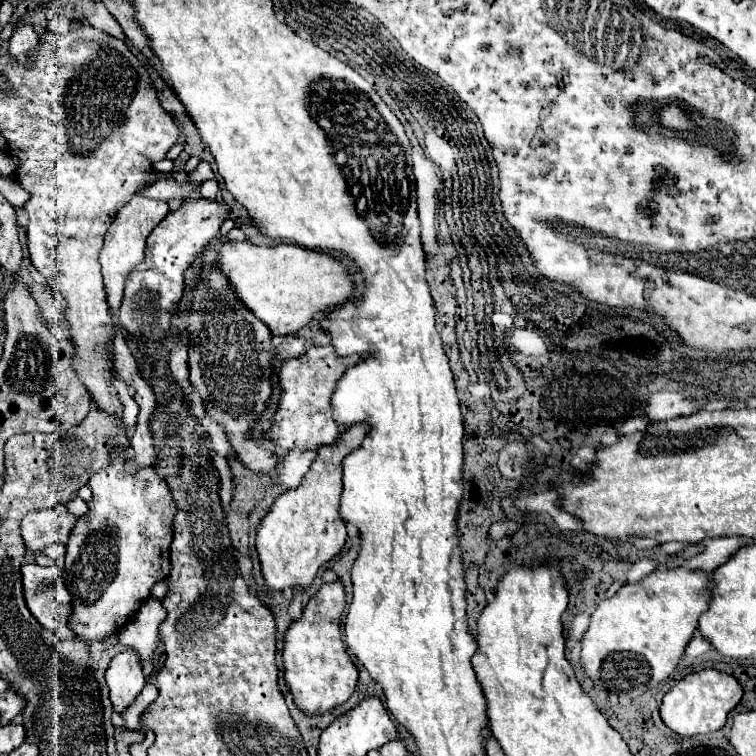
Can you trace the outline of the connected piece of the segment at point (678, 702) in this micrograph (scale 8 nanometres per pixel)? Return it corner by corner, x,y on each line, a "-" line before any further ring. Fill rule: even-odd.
702,669
702,671
690,673
684,679
680,679
664,695
660,715
662,715
662,721
678,735
690,737
690,735
718,731
726,725
728,713
740,703
742,693
744,693
742,685
738,683
736,677
722,673
718,669

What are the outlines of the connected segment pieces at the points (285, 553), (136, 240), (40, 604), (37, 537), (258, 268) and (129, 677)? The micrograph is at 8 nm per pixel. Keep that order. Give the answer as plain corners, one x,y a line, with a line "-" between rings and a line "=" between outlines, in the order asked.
366,423
352,425
342,433
338,443
318,447
318,455
310,465
310,471
302,477
300,487
280,495
270,507
270,513
262,519
256,551
268,589
282,591
284,587
310,585
318,569
342,551
346,543
346,521
342,521
338,513
342,495
342,459
360,447
368,429
=
136,193
116,215
116,219
112,221
108,233
106,233
106,241
104,241
104,249
100,251
100,265
102,265
102,277
104,277
104,291
106,291
106,303
110,307
112,313
112,323
116,329
122,329
120,321
118,321
118,309
124,297
124,277
126,273
136,267
142,259
144,259
144,247
146,247
146,239
152,233
152,229
168,215
168,203
166,201
158,201
158,199
148,199
140,193
=
28,563
22,567
22,583
26,605
40,625
54,631
62,639
74,637
68,629
68,613
70,601
68,589
62,581
62,569
58,565
40,567
36,563
=
64,505
28,513
22,521
22,539
26,549
32,553
42,553
48,545
66,545
76,521
78,517
70,515
=
228,241
220,249
218,265
234,285
234,293
240,301
264,321
274,335
300,331
314,319
314,315
344,305
356,291
352,273
342,261
292,243
262,247
250,241
=
136,649
118,653
110,661
106,683
110,687
110,701
114,705
114,711
122,713
146,685
140,655

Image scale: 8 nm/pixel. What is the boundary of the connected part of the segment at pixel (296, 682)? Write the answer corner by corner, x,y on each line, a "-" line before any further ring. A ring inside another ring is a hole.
340,579
334,583
326,583
308,601
306,611
302,611
300,619
292,621
284,637
284,677
294,697
294,703
308,715
332,711
336,705
350,699
356,687
358,669
346,651
346,643
342,639
340,629
344,607
344,583

